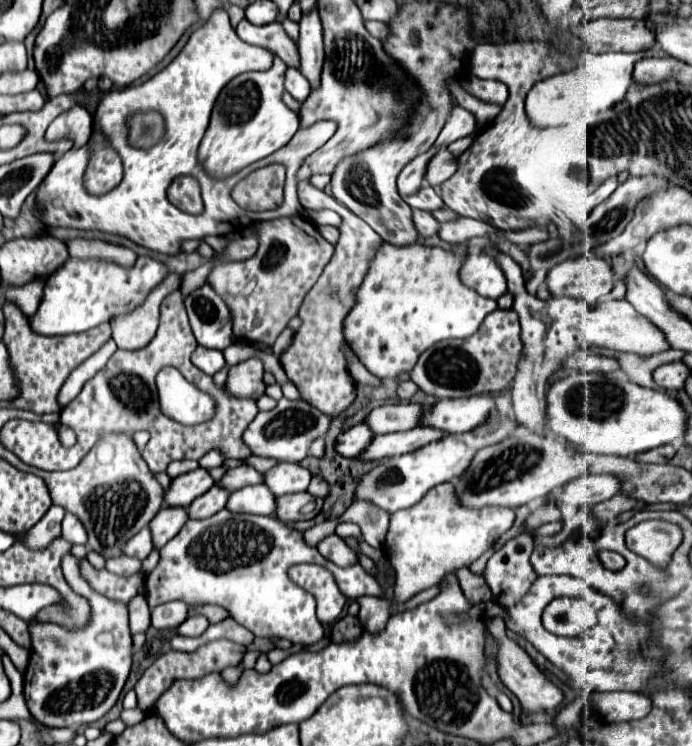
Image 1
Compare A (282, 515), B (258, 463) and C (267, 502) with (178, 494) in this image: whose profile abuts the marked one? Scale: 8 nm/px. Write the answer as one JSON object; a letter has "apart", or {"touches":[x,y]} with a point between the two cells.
{"A":"apart","B":"apart","C":"apart"}

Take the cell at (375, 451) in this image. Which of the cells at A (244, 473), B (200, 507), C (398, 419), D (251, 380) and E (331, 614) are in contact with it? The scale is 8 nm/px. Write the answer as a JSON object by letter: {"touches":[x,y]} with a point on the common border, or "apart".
{"A":"apart","B":"apart","C":{"touches":[397,431]},"D":"apart","E":"apart"}

